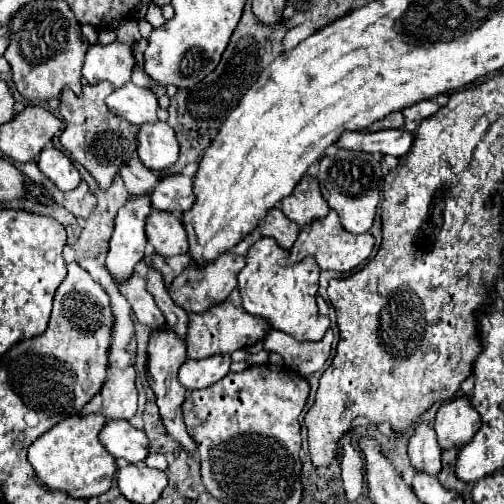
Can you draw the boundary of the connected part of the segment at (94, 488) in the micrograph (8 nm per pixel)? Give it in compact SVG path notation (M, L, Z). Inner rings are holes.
M86 414L86 416L70 416L56 424L52 430L42 434L30 448L28 460L36 472L36 476L54 490L62 490L72 498L92 498L104 494L116 472L116 458L108 454L102 446L98 434L104 428L106 418L102 414Z

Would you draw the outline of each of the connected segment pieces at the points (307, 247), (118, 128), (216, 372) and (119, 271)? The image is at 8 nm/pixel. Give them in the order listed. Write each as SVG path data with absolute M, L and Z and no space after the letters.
M330 212L328 216L316 220L316 224L310 224L308 228L300 230L298 240L294 242L294 246L290 248L290 264L296 264L308 256L312 256L316 260L316 264L320 266L320 270L336 270L336 272L352 272L358 264L362 264L374 246L374 238L366 232L360 236L352 236L348 232L344 232L344 228L340 228L338 216L336 212Z
M98 82L98 84L86 84L80 96L76 96L68 88L64 88L60 94L60 114L66 122L60 142L70 154L70 158L82 164L96 178L100 188L108 188L114 176L118 174L120 166L128 164L128 160L136 152L136 134L130 132L130 124L114 116L104 104L106 96L112 90L114 90L112 84Z
M214 354L204 360L186 360L180 366L178 380L188 390L208 388L222 380L230 372L230 354Z
M150 194L130 196L118 210L114 220L114 234L110 240L110 252L106 256L106 268L114 280L126 280L134 266L144 258L146 248L146 218L150 216Z

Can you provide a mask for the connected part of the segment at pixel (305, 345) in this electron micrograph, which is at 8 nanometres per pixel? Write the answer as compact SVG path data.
M330 328L326 330L320 342L298 342L278 330L272 330L272 334L266 334L266 340L264 340L264 348L268 352L280 354L284 358L284 364L302 376L308 376L324 366L326 358L330 356L330 346L332 346Z

